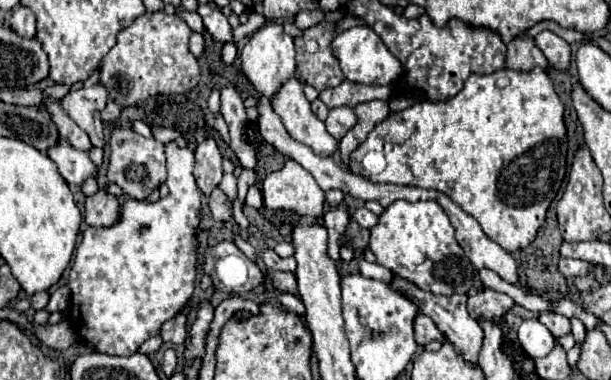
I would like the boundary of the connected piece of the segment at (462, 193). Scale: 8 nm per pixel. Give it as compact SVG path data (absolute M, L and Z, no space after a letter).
M498 70L494 74L472 74L464 88L448 102L416 102L402 112L392 112L380 122L350 156L350 170L372 182L434 188L452 198L466 214L472 214L484 234L506 252L518 252L536 238L550 202L564 176L568 156L568 134L564 124L564 102L558 98L552 78L542 70L530 72Z

